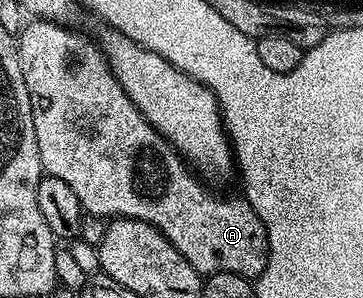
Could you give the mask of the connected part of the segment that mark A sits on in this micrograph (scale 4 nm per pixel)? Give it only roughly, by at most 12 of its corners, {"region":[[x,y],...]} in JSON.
{"region":[[18,36],[41,168],[89,215],[154,225],[201,276],[268,234],[126,97],[104,52]]}

